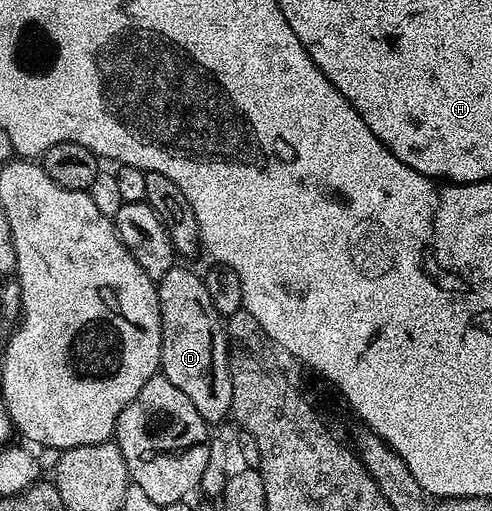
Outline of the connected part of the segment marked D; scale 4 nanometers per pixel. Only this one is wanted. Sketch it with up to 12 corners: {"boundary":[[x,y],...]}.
{"boundary":[[203,278],[158,281],[160,371],[209,425],[234,397]]}

